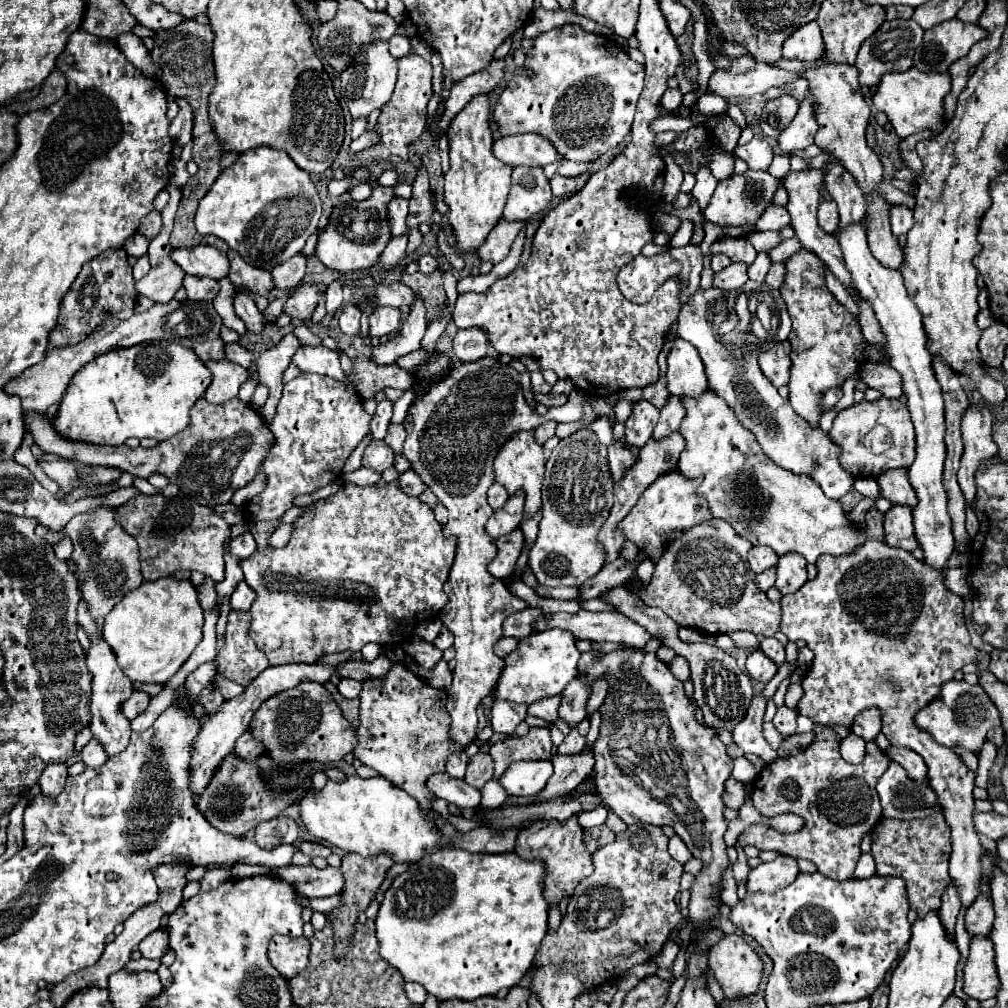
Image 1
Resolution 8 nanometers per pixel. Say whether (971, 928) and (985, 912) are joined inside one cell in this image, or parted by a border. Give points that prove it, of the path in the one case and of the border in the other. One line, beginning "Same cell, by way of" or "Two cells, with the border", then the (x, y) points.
Same cell, by way of (976, 928)

